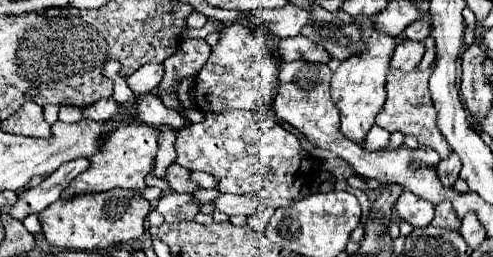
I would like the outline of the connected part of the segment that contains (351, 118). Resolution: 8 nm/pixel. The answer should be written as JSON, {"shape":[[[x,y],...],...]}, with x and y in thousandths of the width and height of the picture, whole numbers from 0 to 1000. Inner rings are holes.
{"shape":[[[726,62],[726,101],[746,125],[746,202],[738,218],[710,218],[706,233],[690,241],[686,272],[673,296],[673,389],[690,428],[690,514],[714,553],[738,553],[746,506],[759,490],[767,436],[779,412],[783,358],[779,358],[779,296],[791,257],[791,218],[803,179],[803,148],[791,140],[763,140],[755,109],[746,109],[746,62]]]}

